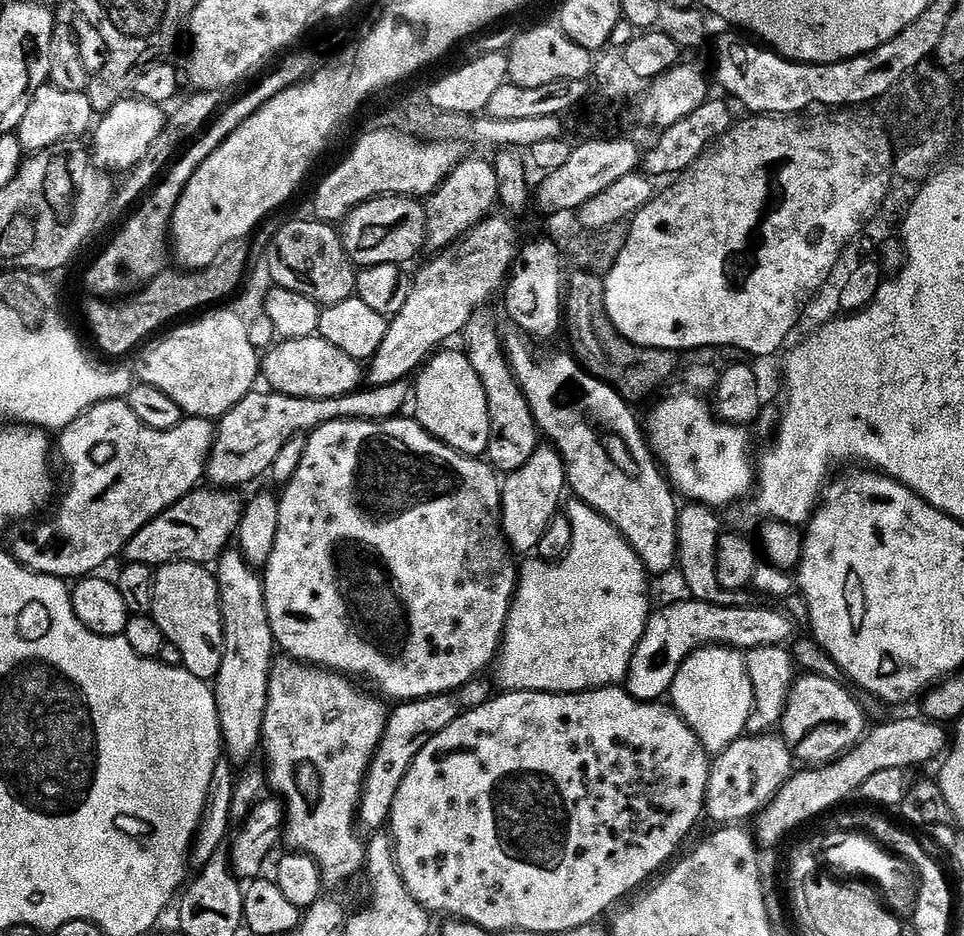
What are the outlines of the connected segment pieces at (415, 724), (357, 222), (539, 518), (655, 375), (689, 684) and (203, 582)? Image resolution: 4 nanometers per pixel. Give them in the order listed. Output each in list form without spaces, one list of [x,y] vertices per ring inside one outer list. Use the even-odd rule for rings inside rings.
[[[479,679],[471,680],[465,684],[462,689],[464,695],[464,705],[460,705],[455,695],[445,694],[443,696],[430,696],[427,700],[419,702],[404,702],[399,705],[400,708],[391,713],[388,717],[388,729],[384,731],[384,744],[387,745],[388,752],[392,757],[389,760],[377,758],[372,761],[372,768],[376,772],[408,772],[409,757],[416,756],[422,750],[422,746],[426,746],[426,742],[430,742],[430,738],[434,738],[434,734],[442,734],[442,730],[446,730],[446,726],[450,726],[450,722],[454,722],[456,717],[463,711],[469,712],[478,706],[488,703],[492,699],[494,692],[486,685],[480,684]]]
[[[378,196],[374,200],[367,200],[348,213],[342,224],[342,239],[344,248],[352,263],[360,268],[369,268],[379,264],[407,265],[407,260],[412,260],[420,252],[420,247],[425,247],[426,241],[426,214],[425,205],[419,199],[410,196]]]
[[[537,446],[530,462],[516,472],[509,472],[503,477],[500,490],[500,521],[504,527],[504,537],[513,553],[535,553],[542,534],[561,511],[560,499],[566,496],[566,473],[564,460],[560,453],[551,446]]]
[[[573,271],[567,277],[563,293],[563,327],[568,328],[568,340],[572,343],[579,365],[592,376],[606,382],[629,405],[636,406],[639,400],[652,396],[672,375],[677,375],[682,360],[675,352],[661,348],[638,348],[626,337],[613,334],[604,310],[604,280],[593,272]]]
[[[702,647],[685,659],[674,678],[670,703],[710,754],[726,751],[735,740],[743,737],[752,717],[752,687],[744,658],[743,651],[732,647]]]
[[[176,560],[155,569],[154,602],[151,616],[162,626],[165,641],[182,653],[182,666],[194,678],[215,681],[222,666],[224,653],[224,623],[220,609],[220,585],[203,564]]]

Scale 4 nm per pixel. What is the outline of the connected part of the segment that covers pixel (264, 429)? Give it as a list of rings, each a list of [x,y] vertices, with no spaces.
[[[407,383],[381,384],[379,387],[372,386],[365,390],[351,392],[349,396],[339,396],[338,398],[302,398],[301,396],[283,396],[280,392],[271,390],[253,390],[248,393],[238,406],[221,416],[215,425],[216,441],[212,443],[212,453],[208,455],[208,466],[206,469],[207,479],[217,489],[220,490],[240,490],[243,484],[248,484],[251,480],[256,480],[259,476],[267,477],[274,466],[274,458],[278,458],[278,453],[286,442],[290,442],[295,436],[301,434],[311,434],[315,428],[326,426],[330,422],[339,420],[391,420],[401,415],[400,407],[404,403],[409,403],[410,388]]]

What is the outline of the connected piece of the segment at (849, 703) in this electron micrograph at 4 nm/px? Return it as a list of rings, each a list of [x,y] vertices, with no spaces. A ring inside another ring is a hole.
[[[811,674],[797,675],[778,728],[792,755],[801,765],[832,764],[865,738],[865,709],[862,704],[860,708],[859,702],[843,686],[843,683],[836,683],[826,677]]]

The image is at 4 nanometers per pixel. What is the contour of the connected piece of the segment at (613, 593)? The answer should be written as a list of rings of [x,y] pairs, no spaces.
[[[578,499],[571,501],[566,515],[572,527],[570,550],[563,558],[555,562],[532,558],[528,565],[521,567],[516,581],[516,598],[504,627],[504,638],[500,641],[500,650],[494,661],[496,680],[501,689],[510,692],[588,692],[591,688],[610,688],[619,685],[625,679],[631,658],[636,652],[639,640],[647,630],[650,607],[648,608],[649,573],[632,547],[624,541],[624,535],[602,514],[595,512],[588,504]]]

